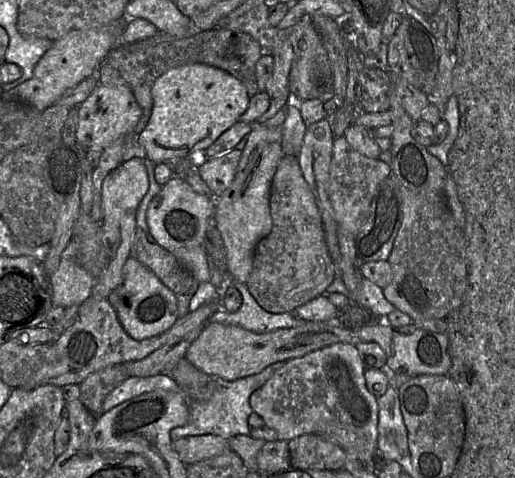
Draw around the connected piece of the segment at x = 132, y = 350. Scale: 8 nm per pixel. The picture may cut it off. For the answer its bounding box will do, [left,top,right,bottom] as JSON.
[18,297,222,390]

